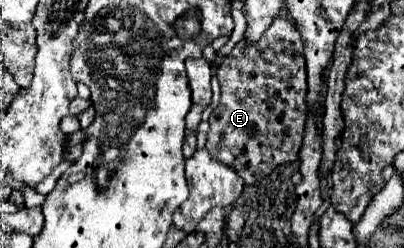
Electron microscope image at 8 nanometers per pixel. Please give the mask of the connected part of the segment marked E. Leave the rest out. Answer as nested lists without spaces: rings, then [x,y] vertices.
[[[275,18],[273,24],[261,36],[261,40],[257,40],[257,44],[249,44],[249,48],[235,46],[233,54],[225,58],[219,66],[217,80],[221,84],[221,100],[209,118],[209,154],[219,162],[229,164],[245,180],[245,184],[257,184],[279,166],[295,162],[303,140],[303,126],[307,120],[305,56],[303,42],[295,24],[285,18]]]

